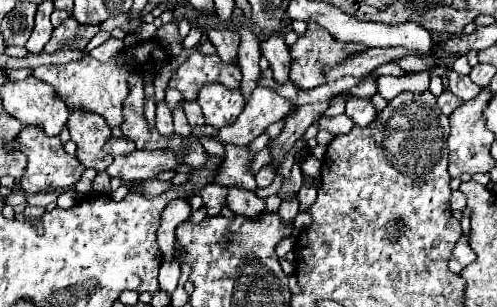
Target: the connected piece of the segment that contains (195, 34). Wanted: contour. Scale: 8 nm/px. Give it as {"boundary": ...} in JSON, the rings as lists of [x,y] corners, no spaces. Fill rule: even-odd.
{"boundary":[[[191,24],[191,29],[183,40],[183,50],[190,49],[192,46],[195,46],[199,42],[201,38],[201,30],[202,28],[198,24]]]}

